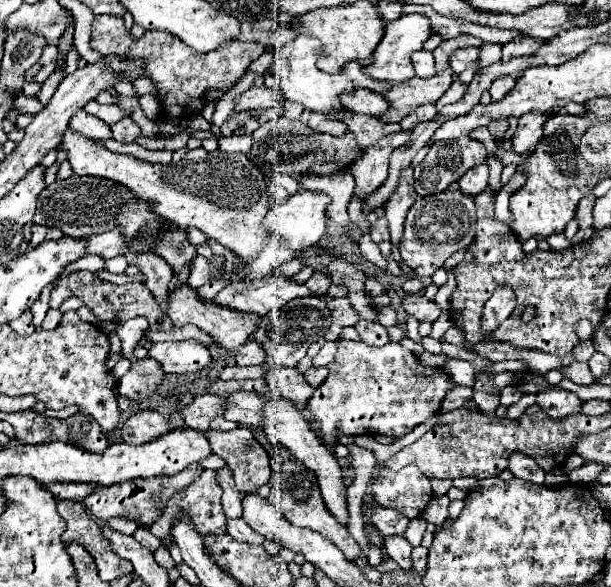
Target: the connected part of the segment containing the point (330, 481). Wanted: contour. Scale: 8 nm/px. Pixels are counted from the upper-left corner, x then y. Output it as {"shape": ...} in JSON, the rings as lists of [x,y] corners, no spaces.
{"shape":[[[271,385],[271,393],[263,395],[269,401],[269,411],[265,411],[265,415],[269,415],[269,419],[265,419],[265,433],[269,435],[269,439],[273,439],[275,443],[283,443],[299,463],[303,463],[305,467],[309,467],[319,483],[321,489],[321,497],[329,509],[329,513],[337,519],[337,523],[341,523],[343,527],[347,527],[349,523],[349,511],[347,511],[347,489],[343,485],[343,475],[341,475],[341,467],[337,463],[337,457],[319,443],[319,439],[315,437],[315,433],[309,429],[309,423],[303,419],[301,411],[295,409],[295,405],[281,397],[281,393],[277,391],[275,385]]]}

